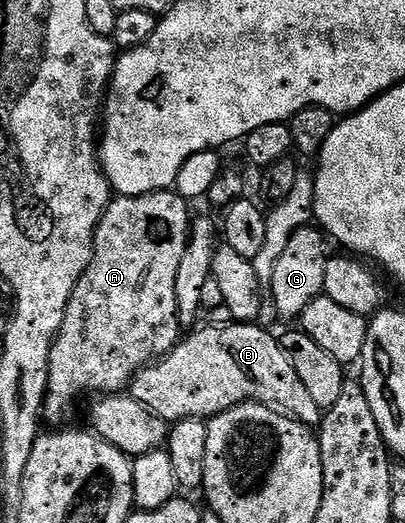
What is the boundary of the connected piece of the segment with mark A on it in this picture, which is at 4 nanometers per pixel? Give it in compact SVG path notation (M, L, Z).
M175 189L159 190L146 196L113 197L96 229L92 241L92 259L82 272L62 328L50 348L48 391L44 397L42 418L49 427L60 428L76 410L76 401L83 394L103 396L118 394L129 389L132 377L143 368L169 354L182 337L180 313L176 311L174 284L178 280L178 264L186 252L190 229L189 199Z

